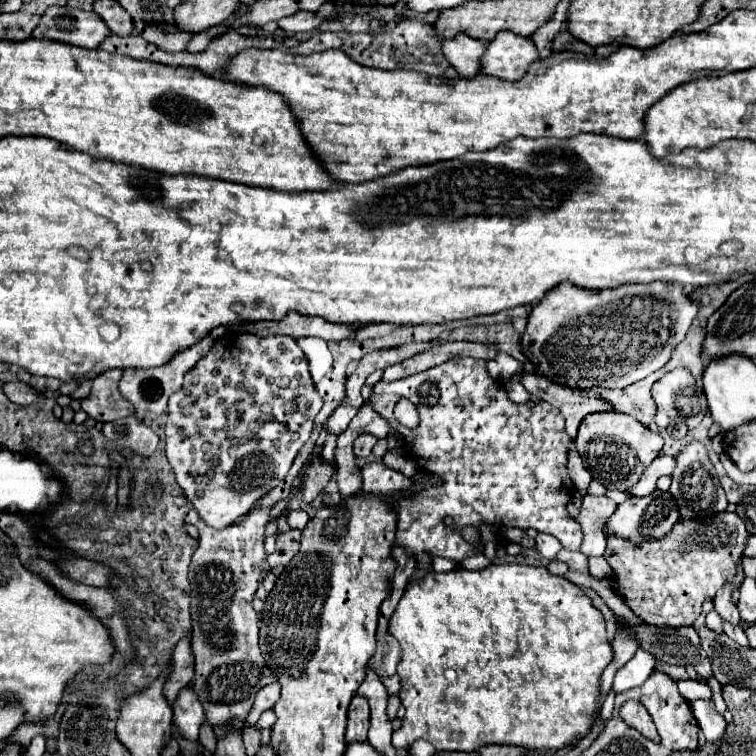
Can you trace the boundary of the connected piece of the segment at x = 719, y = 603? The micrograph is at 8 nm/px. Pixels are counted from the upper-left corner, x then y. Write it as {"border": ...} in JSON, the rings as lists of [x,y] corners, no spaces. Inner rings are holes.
{"border":[[[738,568],[736,576],[734,576],[734,582],[724,584],[724,586],[716,592],[716,596],[714,596],[714,604],[716,604],[714,610],[716,610],[716,612],[722,616],[722,620],[726,620],[726,622],[740,624],[740,616],[738,616],[736,604],[732,602],[732,590],[738,588],[738,586],[742,584],[742,580],[744,580],[744,572],[742,572],[742,568]]]}

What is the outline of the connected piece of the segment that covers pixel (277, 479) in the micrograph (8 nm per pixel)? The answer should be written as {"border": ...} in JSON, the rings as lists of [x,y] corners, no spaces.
{"border":[[[240,334],[240,344],[220,344],[216,342],[212,346],[212,350],[194,366],[194,370],[190,370],[184,378],[184,386],[170,396],[168,400],[168,422],[166,422],[166,458],[176,474],[176,482],[178,486],[184,490],[186,498],[194,504],[194,508],[198,510],[200,518],[214,528],[224,528],[230,526],[238,520],[242,520],[256,504],[258,500],[268,494],[272,488],[276,488],[288,474],[298,450],[306,444],[306,440],[310,438],[312,432],[312,424],[316,414],[322,408],[322,398],[312,382],[310,370],[308,370],[308,360],[304,356],[304,352],[300,350],[300,346],[296,344],[296,340],[292,336],[254,336],[254,334]]]}

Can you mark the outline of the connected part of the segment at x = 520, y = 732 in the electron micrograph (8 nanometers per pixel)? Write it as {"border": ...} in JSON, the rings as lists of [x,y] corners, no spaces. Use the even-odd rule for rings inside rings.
{"border":[[[490,564],[482,570],[466,570],[456,568],[452,572],[426,572],[420,580],[408,582],[402,604],[396,606],[390,618],[390,634],[400,642],[400,662],[398,662],[398,676],[400,676],[400,702],[406,708],[406,716],[402,720],[402,728],[394,732],[392,742],[394,746],[408,748],[412,742],[424,738],[436,746],[436,750],[448,752],[474,752],[488,744],[510,744],[510,746],[526,746],[532,750],[554,752],[560,750],[578,738],[582,738],[594,724],[594,710],[598,700],[598,678],[602,670],[610,664],[612,646],[606,640],[604,618],[600,610],[592,606],[592,600],[572,582],[562,576],[554,576],[548,568],[536,568],[526,564]],[[450,670],[454,670],[454,682],[450,684]]]}

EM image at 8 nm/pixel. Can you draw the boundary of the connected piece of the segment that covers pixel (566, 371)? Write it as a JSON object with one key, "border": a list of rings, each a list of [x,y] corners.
{"border":[[[560,282],[532,308],[526,332],[522,334],[522,352],[542,376],[572,390],[626,388],[660,370],[670,360],[676,344],[684,340],[696,314],[696,302],[684,292],[684,286],[678,284],[650,282],[616,286],[610,290],[582,290],[570,282]]]}

